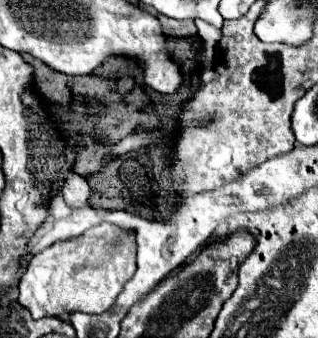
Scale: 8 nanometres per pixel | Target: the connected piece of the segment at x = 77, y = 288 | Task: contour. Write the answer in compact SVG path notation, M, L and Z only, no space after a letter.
M98 225L80 237L58 241L32 255L18 283L18 303L26 307L34 319L64 319L64 315L76 311L102 313L114 305L122 285L134 275L134 269L134 233L114 229L114 225Z

